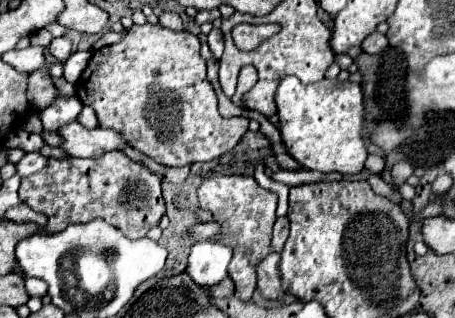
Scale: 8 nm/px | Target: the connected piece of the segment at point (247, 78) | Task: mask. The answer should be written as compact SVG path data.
M249 65L243 67L238 76L237 89L235 95L231 99L232 102L241 108L245 108L242 102L242 96L256 84L257 80L258 74L253 66Z

